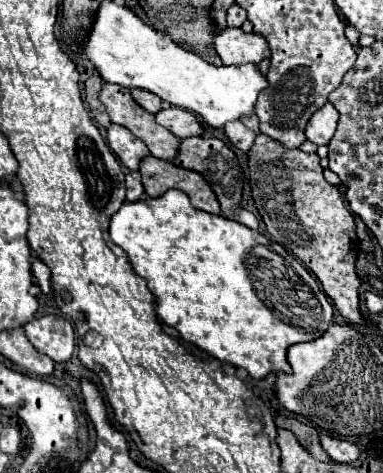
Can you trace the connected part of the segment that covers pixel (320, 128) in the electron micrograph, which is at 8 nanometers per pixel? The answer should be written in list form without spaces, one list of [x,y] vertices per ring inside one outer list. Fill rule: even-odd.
[[[329,102],[325,106],[321,106],[307,122],[307,128],[305,128],[307,140],[317,146],[327,144],[333,138],[333,130],[337,128],[337,118],[339,118],[339,114],[337,114],[337,110],[333,110],[333,106]]]

